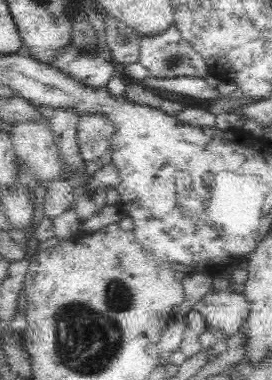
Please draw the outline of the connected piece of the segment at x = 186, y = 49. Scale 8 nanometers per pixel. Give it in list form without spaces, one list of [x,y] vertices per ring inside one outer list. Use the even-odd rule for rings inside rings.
[[[175,22],[163,32],[140,38],[137,61],[153,78],[203,78],[207,74],[205,60],[181,35]]]

